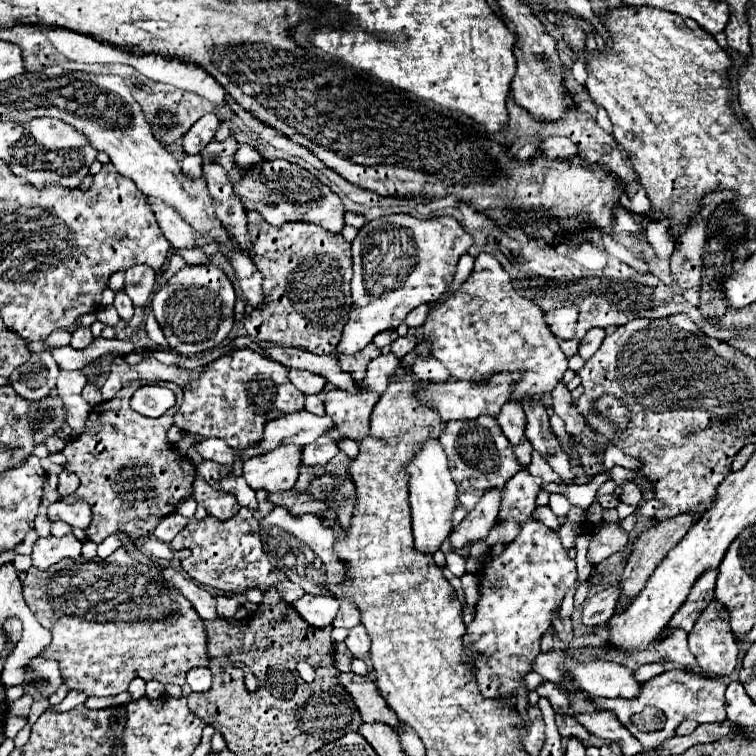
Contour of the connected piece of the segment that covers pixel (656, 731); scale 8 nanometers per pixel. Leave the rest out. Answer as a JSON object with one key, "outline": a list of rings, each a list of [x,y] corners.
{"outline":[[[670,669],[642,685],[642,693],[636,699],[592,699],[600,709],[612,711],[620,723],[642,743],[644,749],[656,749],[676,735],[682,721],[694,719],[698,723],[716,723],[726,719],[724,691],[726,679],[708,679],[688,669]]]}

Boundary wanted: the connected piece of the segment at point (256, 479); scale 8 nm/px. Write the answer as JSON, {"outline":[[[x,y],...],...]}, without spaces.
{"outline":[[[284,445],[276,447],[262,457],[246,459],[244,463],[244,479],[246,483],[258,491],[264,489],[268,493],[280,493],[294,487],[298,479],[300,467],[300,445]]]}

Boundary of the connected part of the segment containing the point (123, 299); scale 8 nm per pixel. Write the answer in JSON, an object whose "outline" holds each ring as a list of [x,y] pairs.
{"outline":[[[124,291],[116,293],[116,301],[114,301],[114,307],[118,309],[118,315],[120,315],[120,319],[124,319],[126,323],[132,319],[132,315],[134,315],[134,305],[132,305],[130,297],[128,297]]]}

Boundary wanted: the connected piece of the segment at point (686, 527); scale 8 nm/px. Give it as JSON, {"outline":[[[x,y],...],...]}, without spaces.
{"outline":[[[678,515],[678,517],[674,517],[674,519],[656,523],[652,529],[648,529],[642,537],[636,539],[632,557],[630,557],[630,561],[626,563],[624,573],[622,573],[622,581],[620,581],[622,597],[620,597],[620,601],[618,601],[616,611],[626,609],[626,605],[640,593],[640,589],[644,587],[644,583],[648,581],[648,577],[654,573],[654,569],[660,565],[660,561],[668,555],[668,551],[670,551],[672,547],[676,547],[676,543],[680,543],[680,539],[690,531],[692,523],[696,523],[696,517],[692,517],[692,515]]]}

